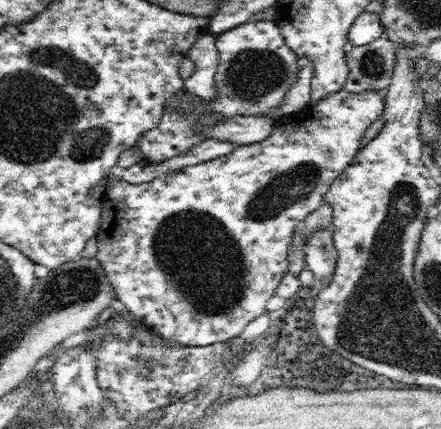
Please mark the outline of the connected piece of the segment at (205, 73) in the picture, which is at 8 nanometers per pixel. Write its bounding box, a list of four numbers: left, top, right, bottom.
[184,35,220,102]

